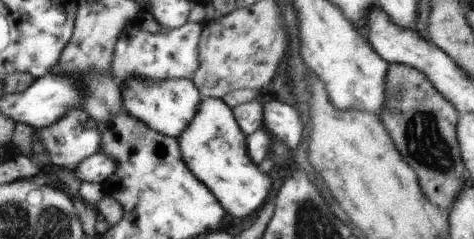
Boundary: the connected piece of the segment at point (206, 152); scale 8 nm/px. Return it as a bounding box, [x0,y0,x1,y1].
[177,99,271,218]

